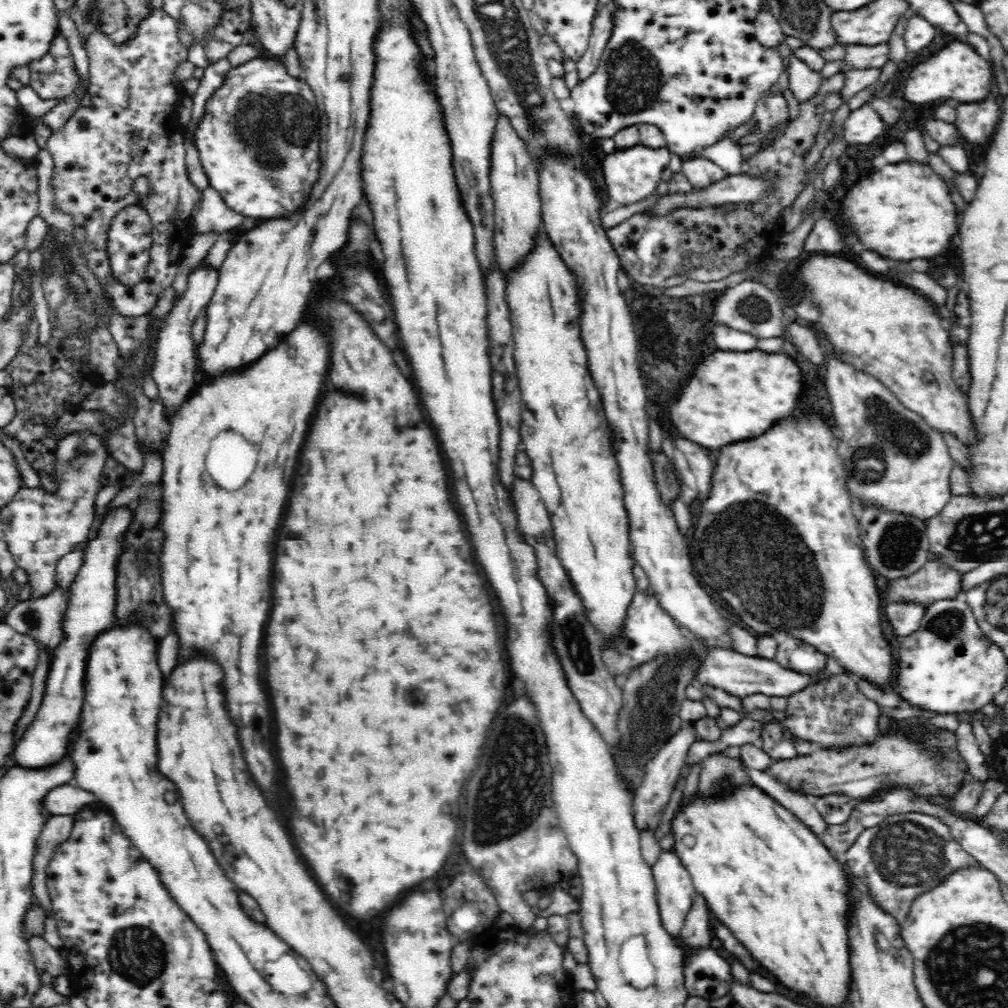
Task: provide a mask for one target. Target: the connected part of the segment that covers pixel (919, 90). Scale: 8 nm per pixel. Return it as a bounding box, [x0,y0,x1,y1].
[904,42,994,104]

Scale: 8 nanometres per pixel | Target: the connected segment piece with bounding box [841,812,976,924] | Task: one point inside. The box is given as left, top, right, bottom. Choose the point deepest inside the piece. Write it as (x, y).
(906, 855)

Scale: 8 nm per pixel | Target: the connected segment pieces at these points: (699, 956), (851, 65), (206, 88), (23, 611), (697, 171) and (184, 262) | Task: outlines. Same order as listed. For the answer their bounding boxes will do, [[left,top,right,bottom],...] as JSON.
[[677,939,734,1001],[838,42,888,74],[191,59,232,121],[7,586,69,658],[681,151,728,190],[171,232,218,300]]

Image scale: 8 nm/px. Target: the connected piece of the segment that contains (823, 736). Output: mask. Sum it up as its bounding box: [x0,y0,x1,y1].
[782,674,881,749]

